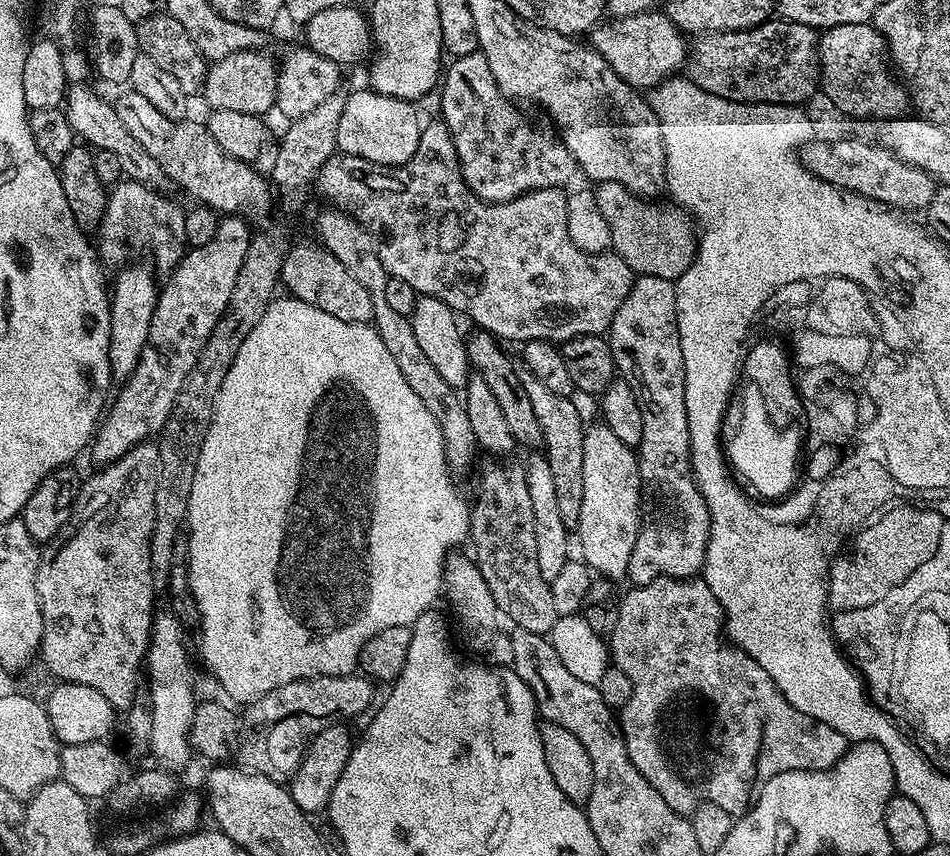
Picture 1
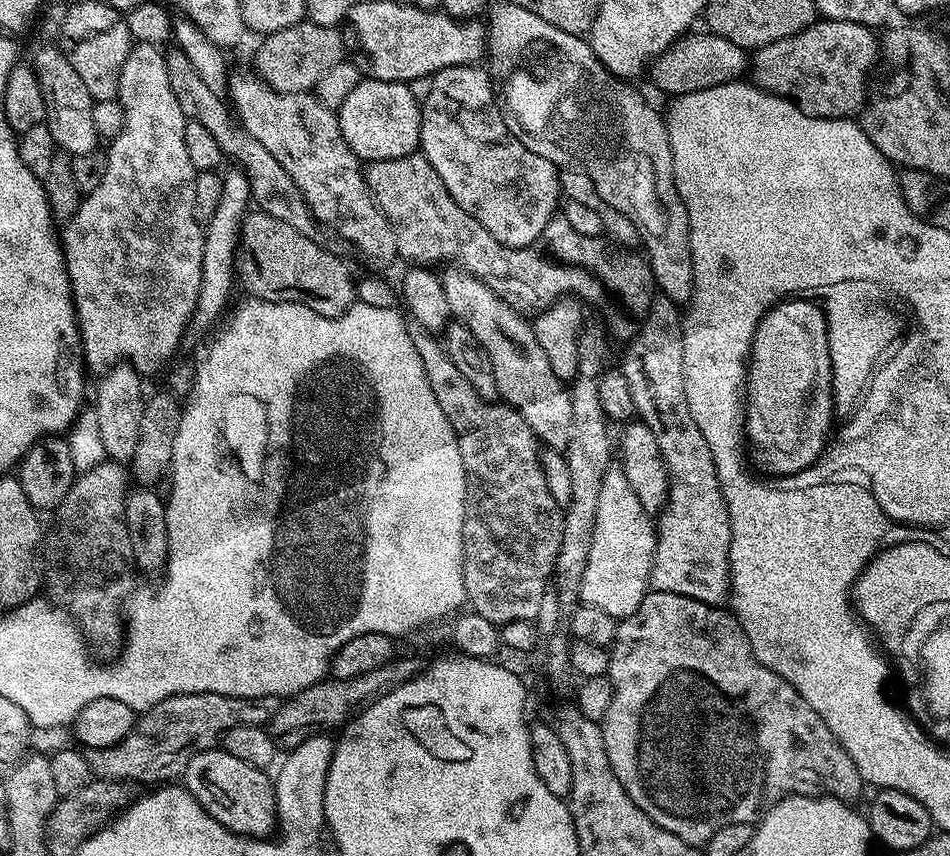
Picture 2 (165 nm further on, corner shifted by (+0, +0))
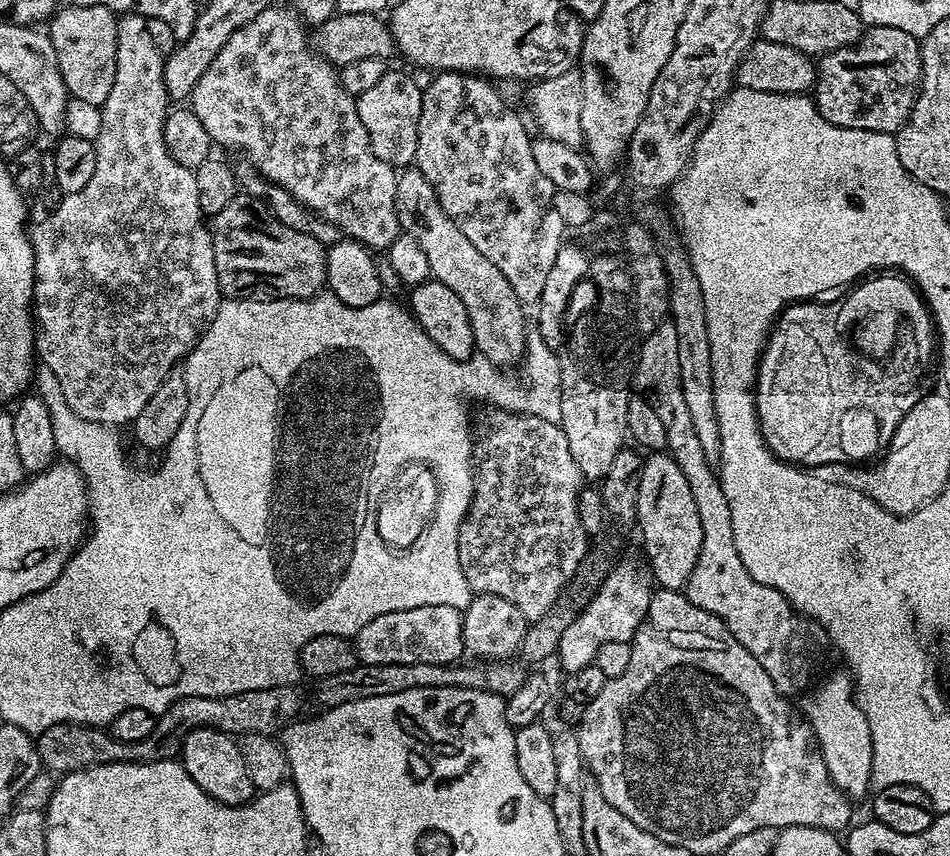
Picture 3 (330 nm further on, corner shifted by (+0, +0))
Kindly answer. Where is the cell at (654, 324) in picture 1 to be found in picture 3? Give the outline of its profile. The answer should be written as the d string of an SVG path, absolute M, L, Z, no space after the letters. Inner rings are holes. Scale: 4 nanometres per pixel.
M671 322L660 324L658 330L643 337L636 358L634 384L641 388L637 389L658 413L658 419L666 430L666 451L678 466L682 466L682 474L698 505L698 518L702 518L702 550L686 585L688 600L694 602L694 606L702 606L702 610L714 614L726 625L730 634L734 634L734 638L738 638L738 642L758 658L758 666L770 674L770 682L774 682L781 694L789 698L799 697L813 683L812 675L823 662L824 651L829 651L829 638L817 620L801 616L785 596L778 594L778 590L754 582L746 566L742 566L742 558L738 558L738 549L734 546L730 502L726 502L720 477L698 443L698 433L690 419L686 398L682 398L678 334Z

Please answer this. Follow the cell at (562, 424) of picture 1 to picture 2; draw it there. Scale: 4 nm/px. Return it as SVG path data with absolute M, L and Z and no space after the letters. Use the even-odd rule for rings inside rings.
M445 267L439 273L439 278L442 282L442 290L446 290L446 303L450 305L452 311L451 319L465 324L470 334L478 338L482 350L490 354L490 366L494 366L494 382L499 399L520 411L522 418L526 418L526 426L530 426L530 430L543 447L567 449L572 429L572 397L565 381L558 379L554 370L550 370L550 362L542 346L538 346L538 338L534 334L529 317L511 308L501 296L490 290L490 286L486 286L486 282L474 278L474 274L470 274L462 267Z

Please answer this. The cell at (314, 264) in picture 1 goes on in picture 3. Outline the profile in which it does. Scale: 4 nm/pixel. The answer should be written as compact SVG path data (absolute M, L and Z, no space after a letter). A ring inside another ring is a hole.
M238 194L230 202L226 202L226 207L211 217L210 231L218 286L227 299L310 300L325 291L328 283L326 278L328 253L325 245L310 238L310 234L302 234L298 230L290 230L290 226L282 226L282 222L278 222L278 218L274 218L268 207L255 196Z

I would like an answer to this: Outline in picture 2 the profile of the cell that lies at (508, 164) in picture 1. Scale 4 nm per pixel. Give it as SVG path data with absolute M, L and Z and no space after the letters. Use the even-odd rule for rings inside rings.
M459 64L433 75L430 94L420 105L419 151L428 159L430 166L438 170L442 186L450 190L450 198L454 198L454 202L458 202L470 218L478 218L478 222L482 222L482 226L486 226L486 230L490 230L490 234L506 246L531 248L552 217L557 215L562 200L560 172L555 164L522 146L518 137L508 129L508 121L500 111L494 91L493 77L485 69L484 72L476 64Z

